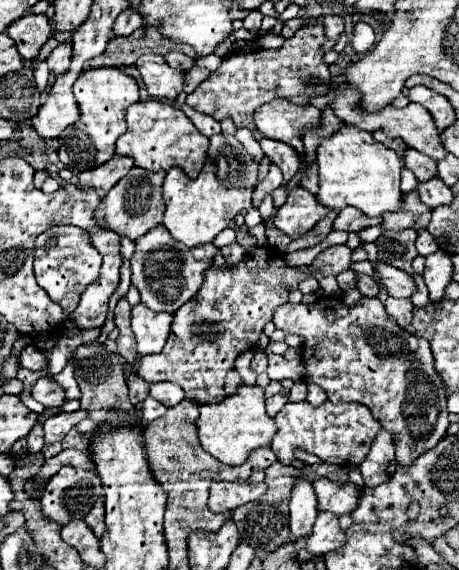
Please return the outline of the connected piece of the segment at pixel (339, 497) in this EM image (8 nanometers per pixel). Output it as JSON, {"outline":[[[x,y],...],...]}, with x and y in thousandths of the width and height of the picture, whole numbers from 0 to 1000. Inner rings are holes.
{"outline":[[[702,837],[688,840],[680,851],[693,872],[693,896],[749,904],[749,900],[767,900],[767,893],[780,886],[784,858],[776,858],[767,847],[736,847]]]}

